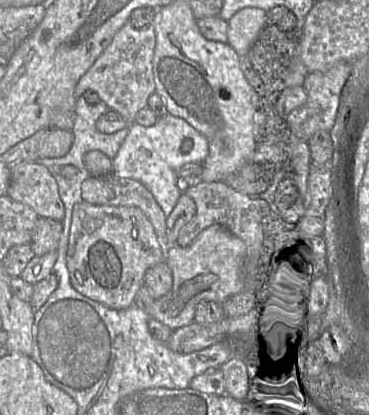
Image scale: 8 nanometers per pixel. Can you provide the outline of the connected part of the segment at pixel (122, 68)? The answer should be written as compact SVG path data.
M129 21L126 22L90 69L79 79L75 96L78 98L85 91L92 90L110 110L121 114L130 123L135 121L138 111L148 106L150 95L156 92L153 73L155 47L153 23L136 29Z

